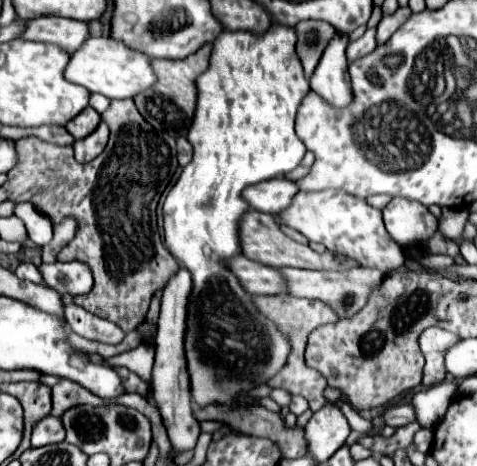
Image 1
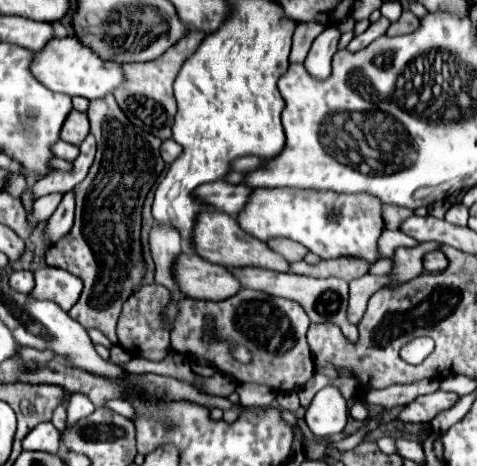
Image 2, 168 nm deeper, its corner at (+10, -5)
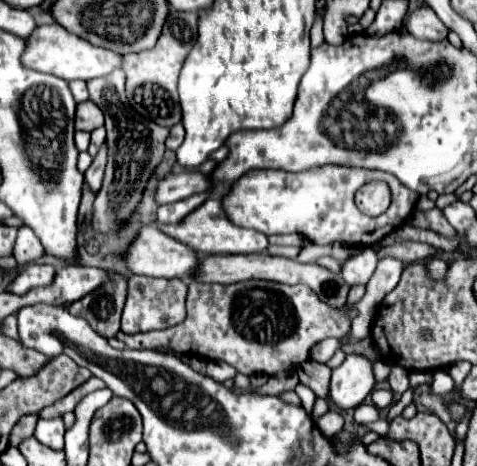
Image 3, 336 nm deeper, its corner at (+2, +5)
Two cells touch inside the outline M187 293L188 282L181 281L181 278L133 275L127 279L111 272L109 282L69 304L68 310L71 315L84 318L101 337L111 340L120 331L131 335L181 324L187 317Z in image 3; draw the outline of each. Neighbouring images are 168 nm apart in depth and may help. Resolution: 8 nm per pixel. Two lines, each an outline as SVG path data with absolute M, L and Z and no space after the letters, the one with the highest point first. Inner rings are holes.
M110 273L109 282L68 305L71 315L84 318L101 337L111 340L120 332L120 320L127 297L128 279Z
M141 275L129 277L125 307L120 320L120 331L131 335L163 330L181 324L187 317L187 293L188 282L181 281L181 278L158 278Z

